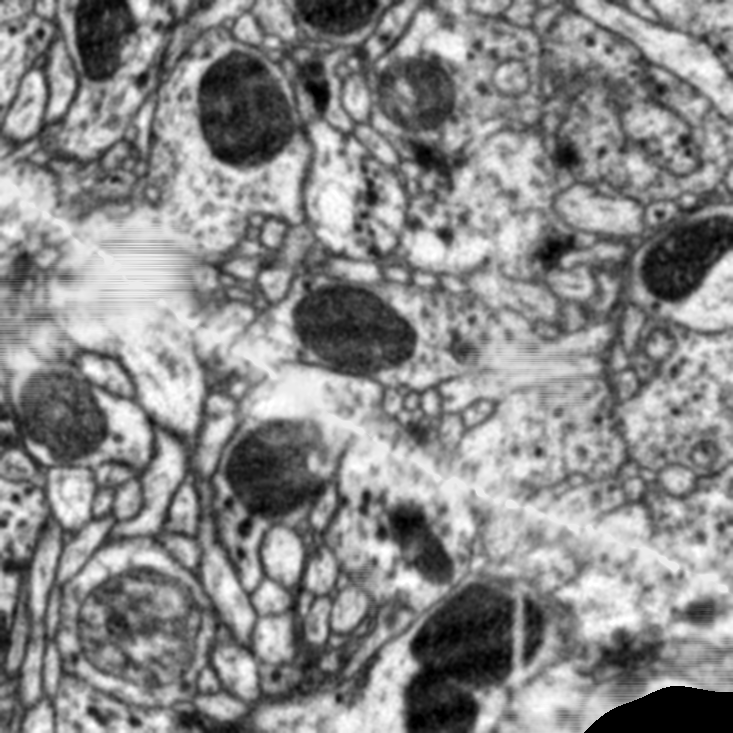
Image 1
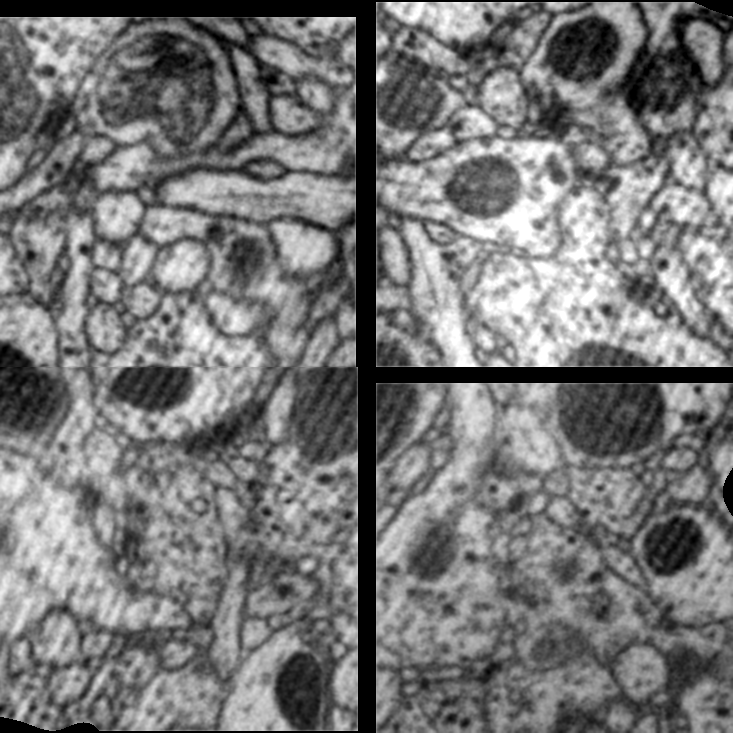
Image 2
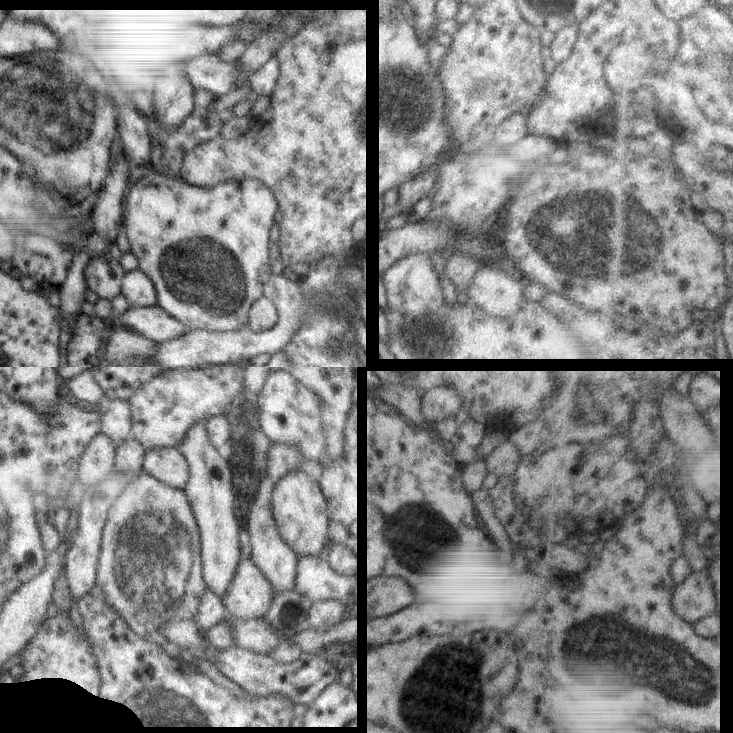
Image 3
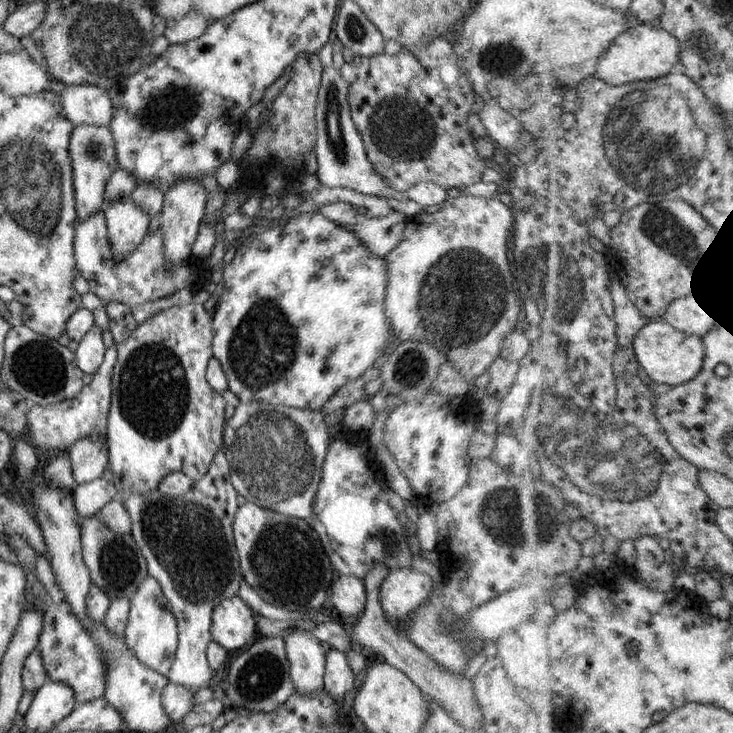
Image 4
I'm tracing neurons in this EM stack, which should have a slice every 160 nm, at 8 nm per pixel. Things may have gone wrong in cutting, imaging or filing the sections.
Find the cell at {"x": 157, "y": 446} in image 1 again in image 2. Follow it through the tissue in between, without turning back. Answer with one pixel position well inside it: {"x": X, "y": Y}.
{"x": 255, "y": 98}

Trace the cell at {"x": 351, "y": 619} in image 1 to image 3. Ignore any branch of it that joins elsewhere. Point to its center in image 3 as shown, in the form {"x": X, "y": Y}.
{"x": 383, "y": 595}

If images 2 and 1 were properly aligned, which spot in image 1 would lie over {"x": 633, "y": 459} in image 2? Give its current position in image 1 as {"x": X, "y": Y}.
{"x": 276, "y": 67}

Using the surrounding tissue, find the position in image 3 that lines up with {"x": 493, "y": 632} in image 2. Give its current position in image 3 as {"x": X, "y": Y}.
{"x": 651, "y": 145}

